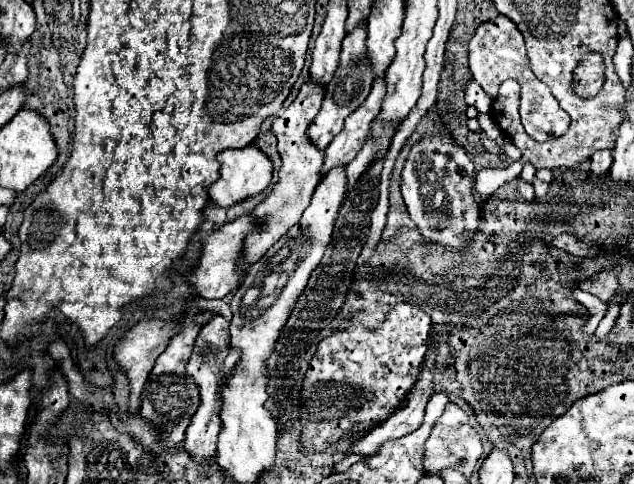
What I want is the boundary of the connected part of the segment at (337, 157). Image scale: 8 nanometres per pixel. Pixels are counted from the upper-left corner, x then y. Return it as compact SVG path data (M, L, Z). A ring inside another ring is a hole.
M382 75L382 77L378 77L374 81L368 99L346 119L344 129L326 147L326 151L324 151L326 153L326 161L324 161L324 167L322 167L322 175L328 169L332 169L334 165L350 163L360 153L360 147L364 145L364 141L368 137L370 123L380 113L380 105L384 101L384 93L386 93L386 75Z

